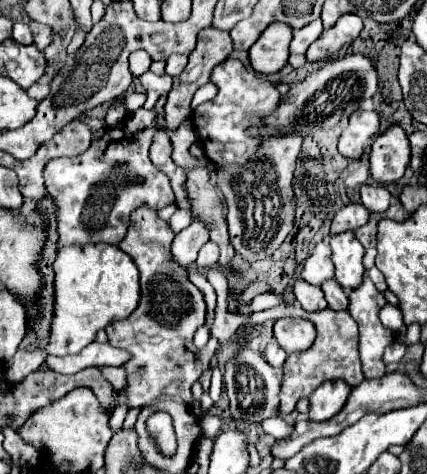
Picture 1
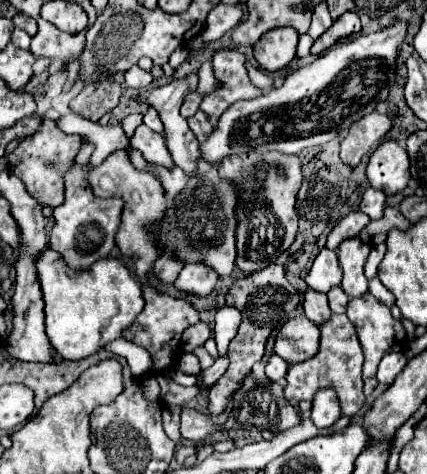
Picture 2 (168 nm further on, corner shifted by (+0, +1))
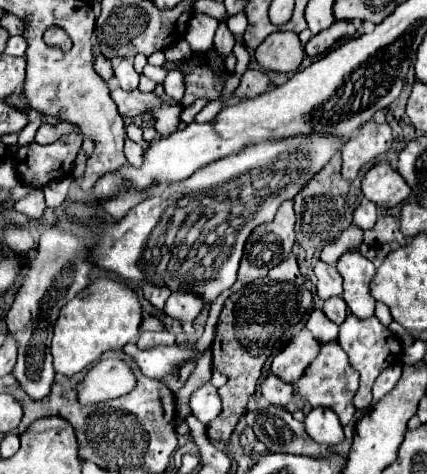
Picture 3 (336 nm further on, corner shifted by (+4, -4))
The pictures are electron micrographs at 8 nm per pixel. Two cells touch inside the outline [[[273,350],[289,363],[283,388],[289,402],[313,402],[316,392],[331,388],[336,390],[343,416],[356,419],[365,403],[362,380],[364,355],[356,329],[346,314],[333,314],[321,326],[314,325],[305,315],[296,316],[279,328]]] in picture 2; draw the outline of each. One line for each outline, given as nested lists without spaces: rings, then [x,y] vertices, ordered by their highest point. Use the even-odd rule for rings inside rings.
[[[333,314],[327,323],[319,326],[319,331],[321,340],[317,355],[303,363],[289,364],[283,388],[285,398],[294,404],[301,401],[313,402],[316,392],[331,388],[336,390],[343,416],[356,419],[365,403],[362,380],[364,355],[356,329],[346,314]]]
[[[305,315],[296,316],[279,328],[274,354],[289,364],[303,363],[317,355],[320,340],[319,326],[314,325]]]

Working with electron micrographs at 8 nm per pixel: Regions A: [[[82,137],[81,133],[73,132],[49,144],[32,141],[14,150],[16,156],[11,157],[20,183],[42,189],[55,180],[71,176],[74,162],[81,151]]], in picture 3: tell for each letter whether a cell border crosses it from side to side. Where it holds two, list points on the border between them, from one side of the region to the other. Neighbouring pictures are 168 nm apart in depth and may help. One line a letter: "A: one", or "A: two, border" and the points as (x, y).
A: one

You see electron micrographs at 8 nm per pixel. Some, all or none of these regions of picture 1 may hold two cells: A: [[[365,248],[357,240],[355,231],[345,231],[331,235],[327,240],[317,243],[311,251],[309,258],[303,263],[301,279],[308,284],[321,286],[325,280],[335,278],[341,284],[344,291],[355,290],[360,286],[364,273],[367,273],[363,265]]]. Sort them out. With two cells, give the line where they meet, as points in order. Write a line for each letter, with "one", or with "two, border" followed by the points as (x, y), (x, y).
A: two, border (328, 239), (331, 258), (335, 277)

